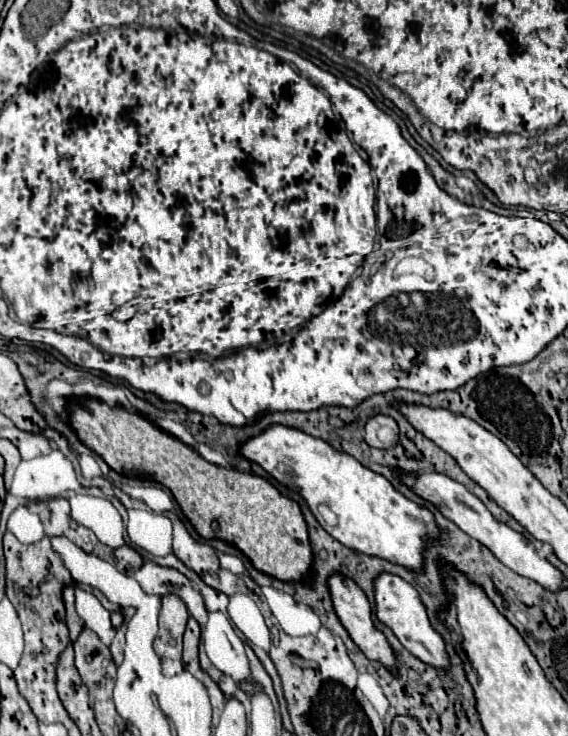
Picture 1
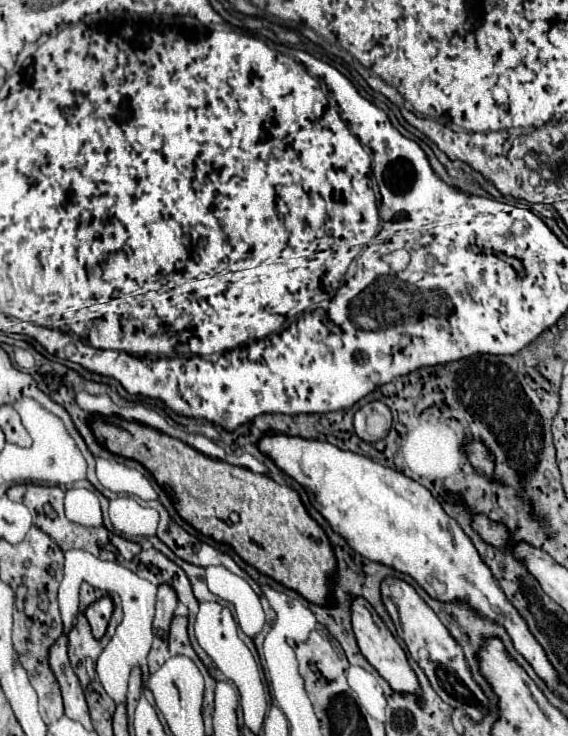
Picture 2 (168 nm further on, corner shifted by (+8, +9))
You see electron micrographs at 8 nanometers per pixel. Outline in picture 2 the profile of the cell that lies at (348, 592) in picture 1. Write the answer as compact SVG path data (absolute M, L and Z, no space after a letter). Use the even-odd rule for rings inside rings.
M357 596L351 602L351 626L353 626L353 634L357 638L359 650L361 654L369 660L369 664L391 684L393 690L397 692L411 692L411 694L419 694L419 682L415 672L411 670L407 656L403 652L403 648L399 646L399 642L393 638L393 634L389 632L389 628L385 626L385 622L379 618L379 614L373 610L373 606Z

